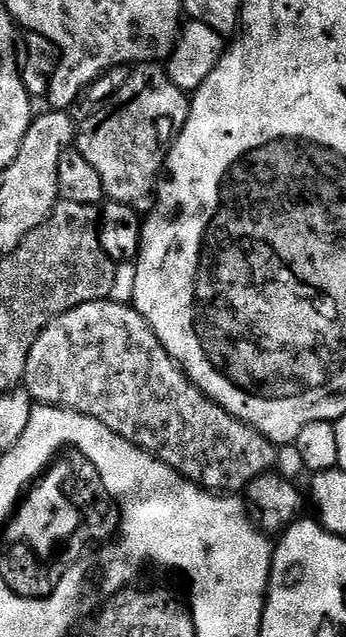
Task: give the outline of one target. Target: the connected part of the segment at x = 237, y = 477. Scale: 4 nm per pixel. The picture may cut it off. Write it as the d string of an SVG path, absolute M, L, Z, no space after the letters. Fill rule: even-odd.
M96 300L75 306L75 310L67 310L67 314L51 321L31 346L31 354L27 354L23 387L29 397L37 404L69 408L72 412L87 410L88 416L103 422L107 430L115 430L127 442L174 468L184 480L214 494L244 493L255 478L274 471L278 467L278 445L201 393L136 310L130 311L129 328L125 328L121 308L116 300Z

